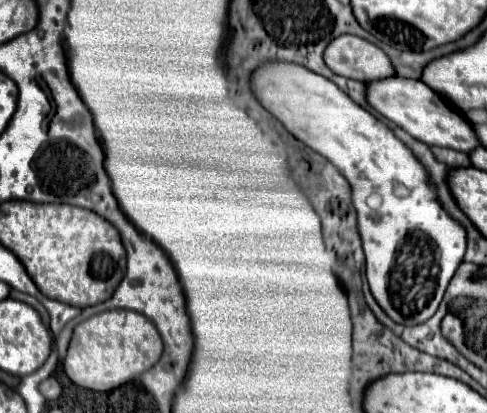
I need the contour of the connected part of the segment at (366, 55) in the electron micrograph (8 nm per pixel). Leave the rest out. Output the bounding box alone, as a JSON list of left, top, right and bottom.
[324,34,394,82]

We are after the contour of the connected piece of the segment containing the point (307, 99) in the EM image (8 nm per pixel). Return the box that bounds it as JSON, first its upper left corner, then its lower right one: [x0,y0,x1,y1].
[250,62,466,326]

